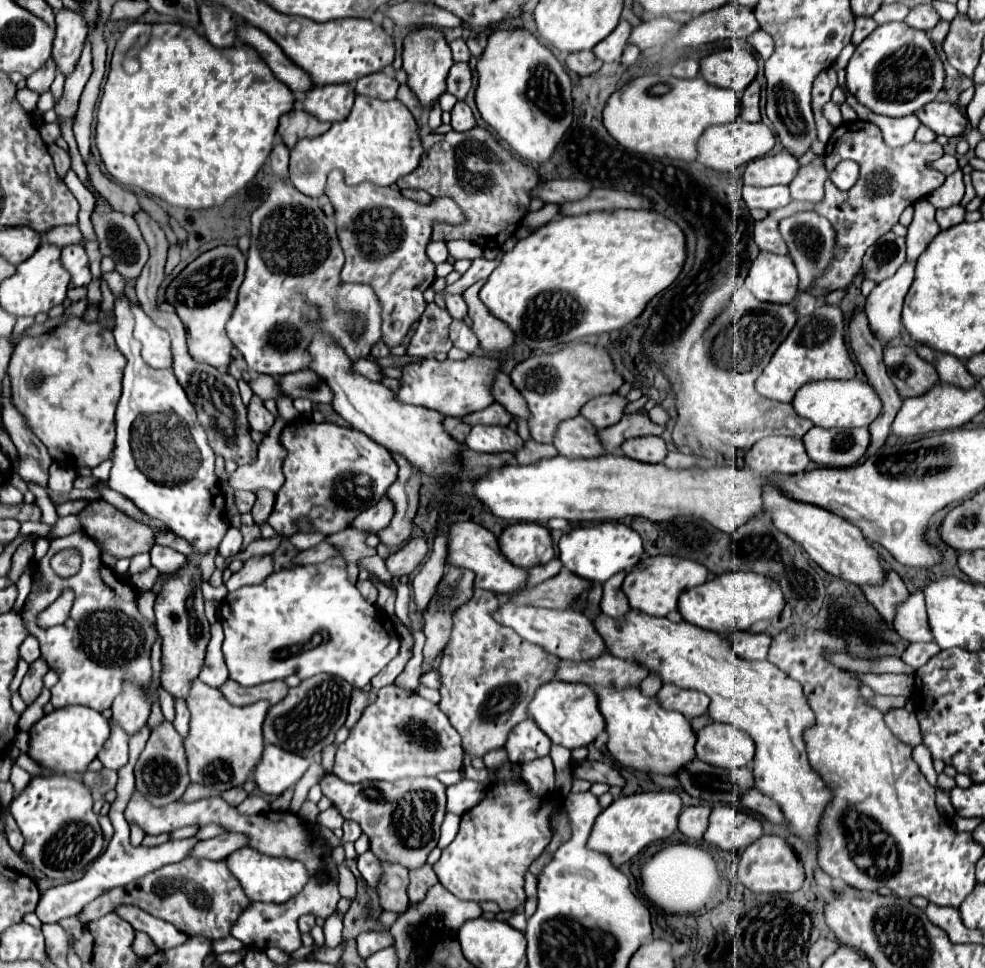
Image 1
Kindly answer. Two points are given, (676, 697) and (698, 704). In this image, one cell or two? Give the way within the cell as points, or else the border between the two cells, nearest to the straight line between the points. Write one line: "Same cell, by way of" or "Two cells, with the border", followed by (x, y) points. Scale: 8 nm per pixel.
Same cell, by way of (686, 709)

